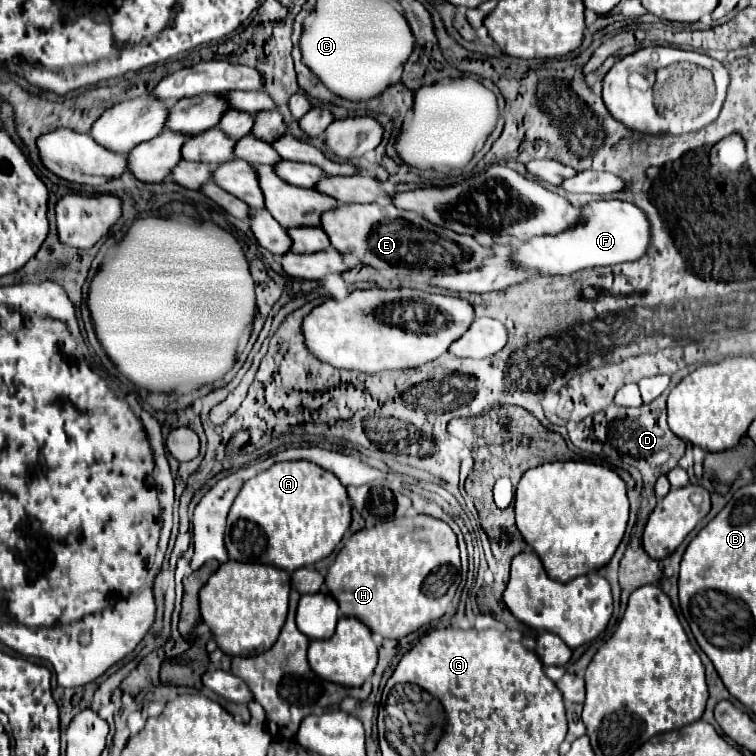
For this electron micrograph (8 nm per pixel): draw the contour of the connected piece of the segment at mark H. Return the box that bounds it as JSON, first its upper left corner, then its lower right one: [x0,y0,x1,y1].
[326,515,460,639]

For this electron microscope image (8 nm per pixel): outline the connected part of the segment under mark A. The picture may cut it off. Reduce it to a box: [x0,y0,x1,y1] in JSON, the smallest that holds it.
[224,461,352,573]

